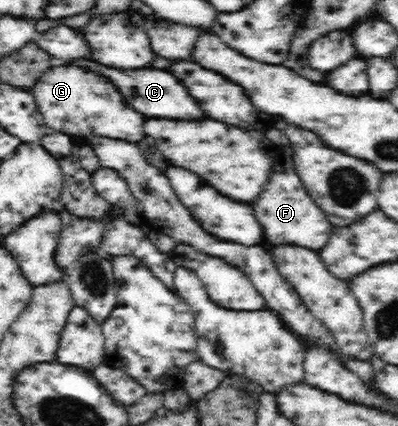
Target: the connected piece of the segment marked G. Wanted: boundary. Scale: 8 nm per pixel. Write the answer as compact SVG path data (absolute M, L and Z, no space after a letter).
M52 67L40 81L27 89L32 91L44 123L56 132L70 137L98 136L136 143L144 139L144 119L138 111L126 105L118 89L106 79L80 67Z

